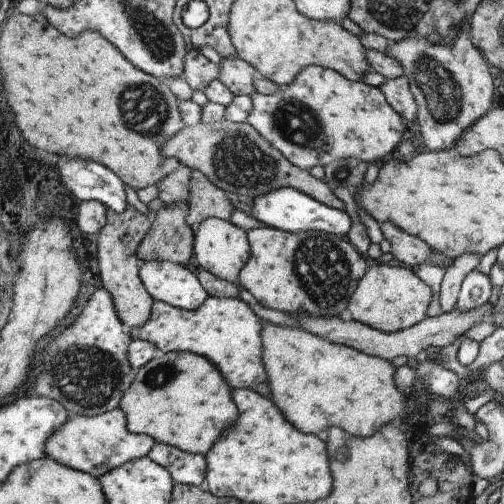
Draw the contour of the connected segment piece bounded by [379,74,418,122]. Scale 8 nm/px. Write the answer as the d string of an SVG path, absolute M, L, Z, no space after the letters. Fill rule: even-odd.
M404 74L398 78L386 78L379 87L388 104L405 120L417 120L418 105L412 96L408 77Z

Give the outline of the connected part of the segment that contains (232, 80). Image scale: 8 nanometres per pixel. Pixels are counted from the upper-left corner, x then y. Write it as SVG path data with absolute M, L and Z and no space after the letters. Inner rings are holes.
M223 58L221 79L235 95L254 95L261 72L244 58Z

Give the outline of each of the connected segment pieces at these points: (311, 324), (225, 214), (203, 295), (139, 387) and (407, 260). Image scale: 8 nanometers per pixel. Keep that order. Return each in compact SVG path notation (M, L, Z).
M486 302L478 308L466 310L466 312L460 312L458 308L454 308L450 312L441 313L435 317L426 317L414 326L394 333L379 331L352 318L340 315L330 316L330 318L316 318L316 316L302 316L302 314L292 314L291 316L297 321L299 327L305 328L308 332L317 334L331 343L354 347L368 355L392 362L398 356L413 357L422 350L433 349L436 346L440 346L440 348L449 346L475 324L491 321L492 310L494 310L494 306L490 302Z
M202 170L193 171L192 196L190 196L189 201L191 206L189 222L197 230L202 222L212 217L232 220L235 208L230 196L228 196L229 192L216 186Z
M168 260L142 261L141 277L155 300L195 311L210 298L205 283L184 264Z
M194 351L161 353L150 361L130 386L121 406L133 433L147 434L186 452L207 455L218 440L238 424L240 408L222 370Z
M383 222L379 224L379 227L383 237L391 244L390 252L394 256L394 260L410 266L411 269L414 270L426 260L434 262L436 266L444 268L445 271L453 264L450 258L446 258L446 254L434 252L421 238L416 238L416 236L400 230L392 222Z

